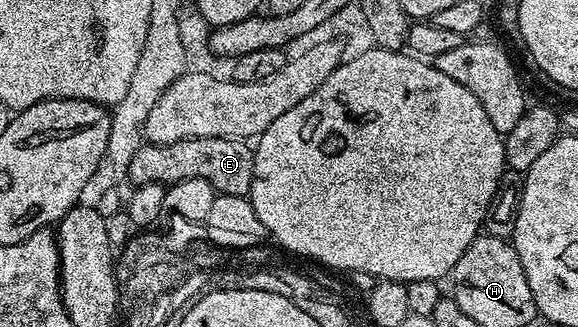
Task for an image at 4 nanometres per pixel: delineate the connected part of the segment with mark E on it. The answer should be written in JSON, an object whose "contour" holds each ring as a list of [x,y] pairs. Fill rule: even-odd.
{"contour":[[[196,137],[168,145],[146,143],[136,157],[132,157],[132,165],[125,174],[130,176],[130,182],[134,185],[169,185],[200,177],[212,184],[217,194],[249,196],[254,180],[254,147],[245,139],[224,137]]]}

